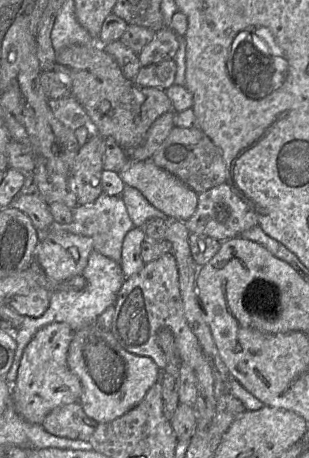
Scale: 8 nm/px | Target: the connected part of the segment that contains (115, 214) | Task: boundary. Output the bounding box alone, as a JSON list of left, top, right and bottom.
[48,192,135,263]

